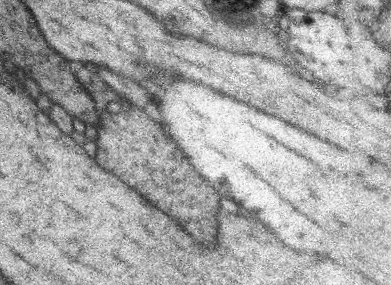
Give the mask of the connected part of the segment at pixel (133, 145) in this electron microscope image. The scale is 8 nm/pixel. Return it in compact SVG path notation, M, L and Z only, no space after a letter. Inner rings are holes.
M83 66L75 75L79 79L79 84L92 98L99 117L99 123L96 126L98 141L95 141L97 152L94 158L98 167L120 177L122 183L130 185L130 189L140 193L162 213L170 215L172 219L182 219L182 227L192 229L194 239L198 239L202 247L214 245L216 241L214 217L218 211L220 197L208 187L208 183L200 179L198 173L194 173L194 169L188 165L182 151L178 151L174 143L162 133L162 126L152 114L129 104L112 91L98 77L96 71L92 70L94 68ZM108 103L118 103L120 110L117 113L107 111ZM144 169L148 169L148 175L144 175Z

